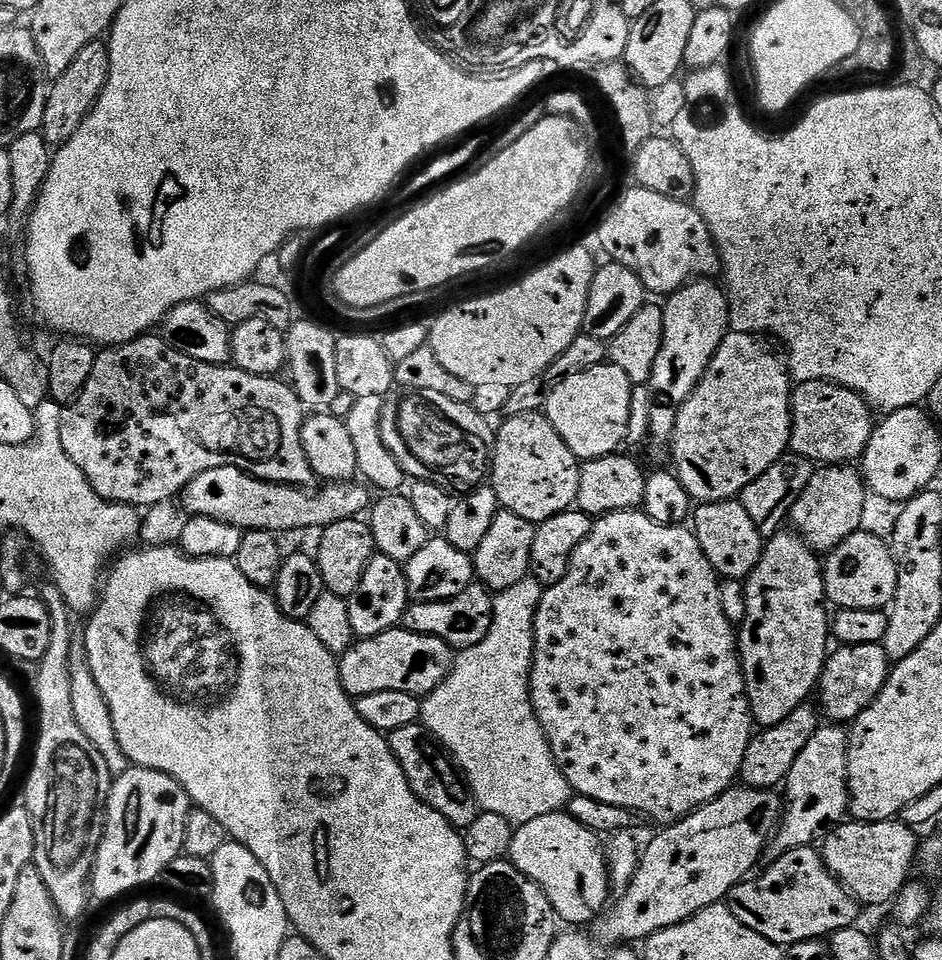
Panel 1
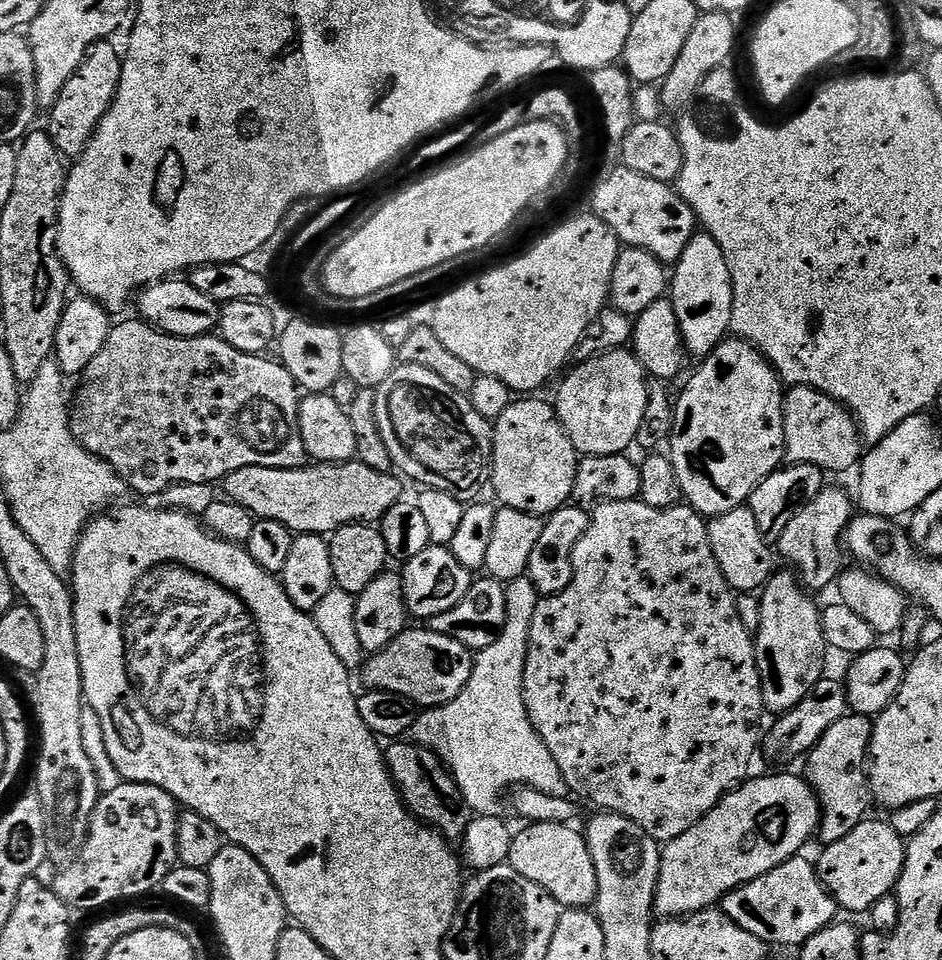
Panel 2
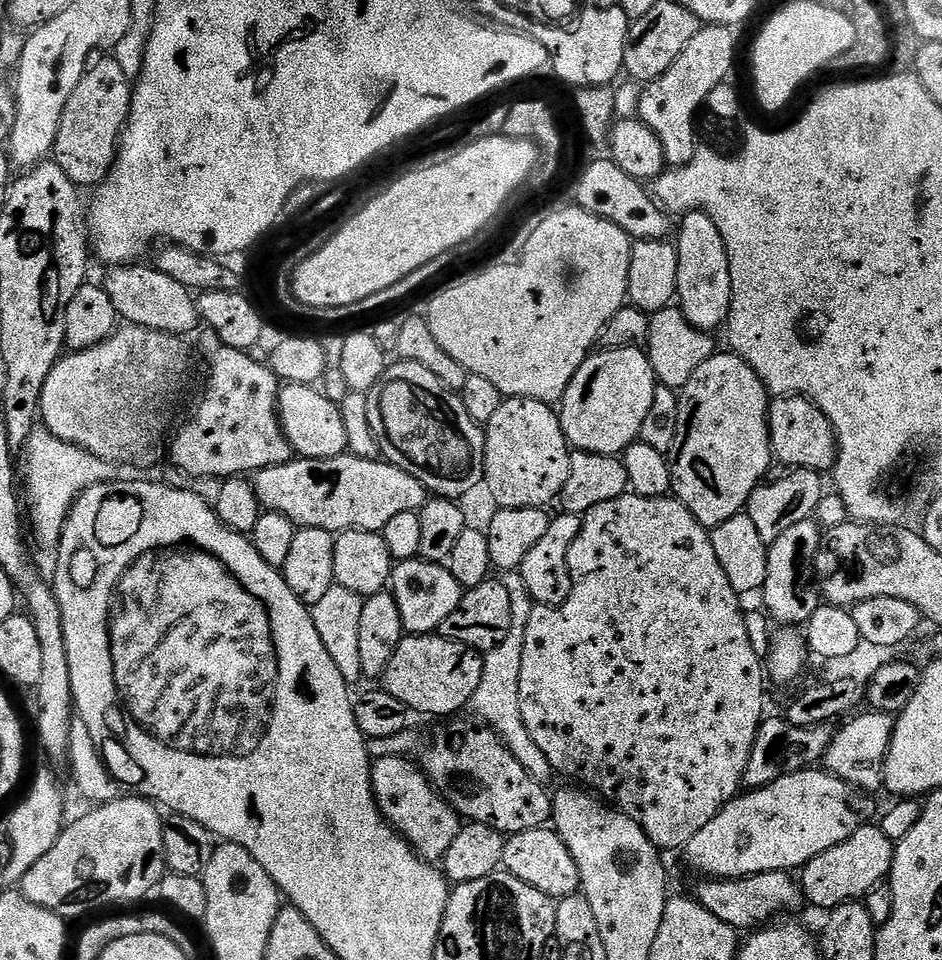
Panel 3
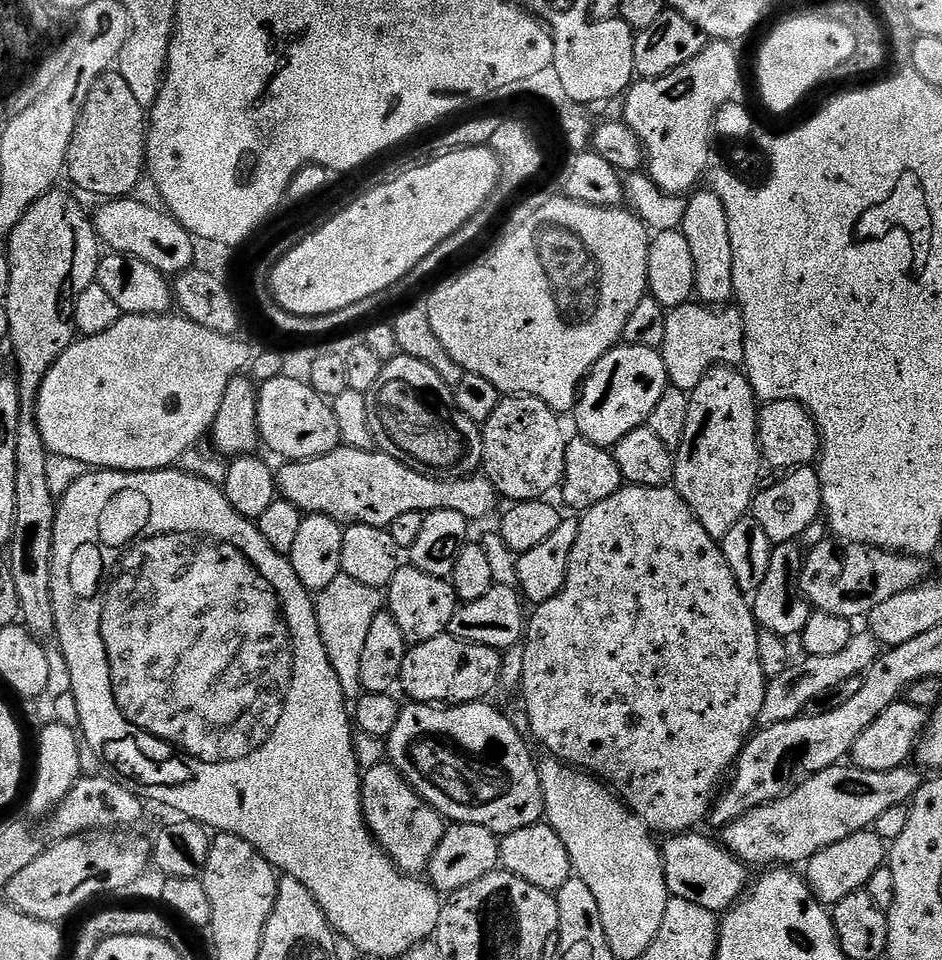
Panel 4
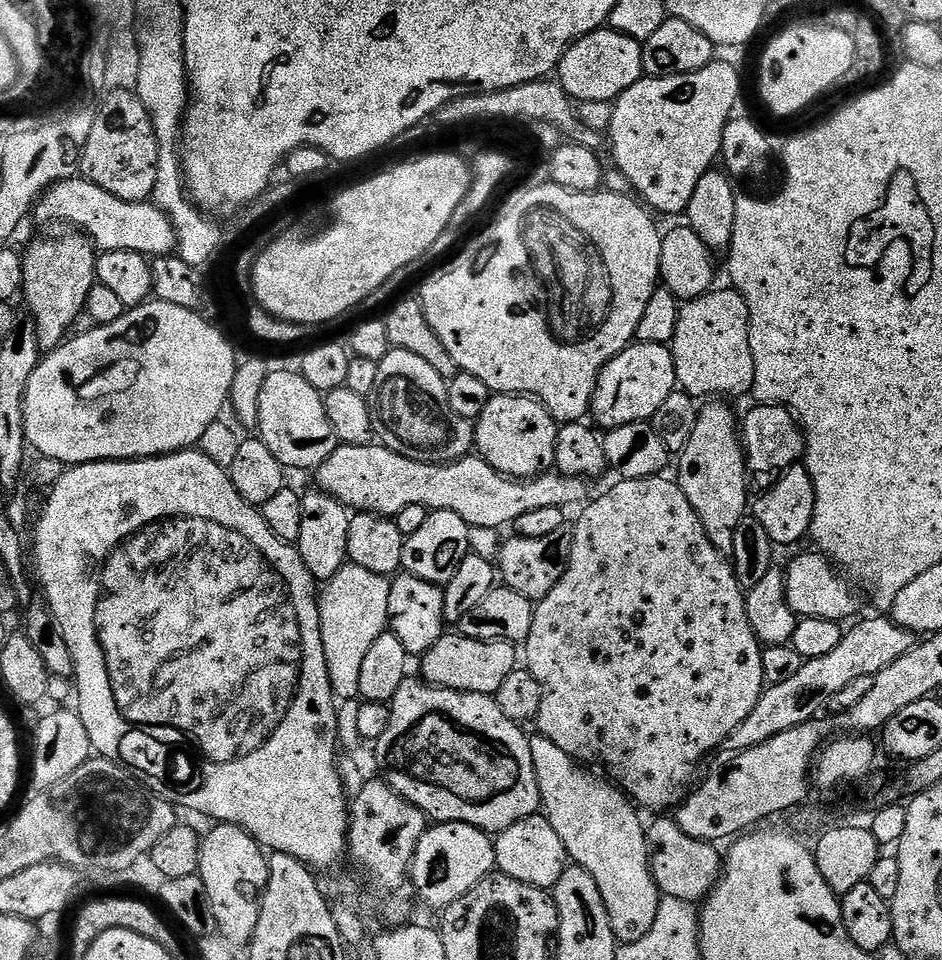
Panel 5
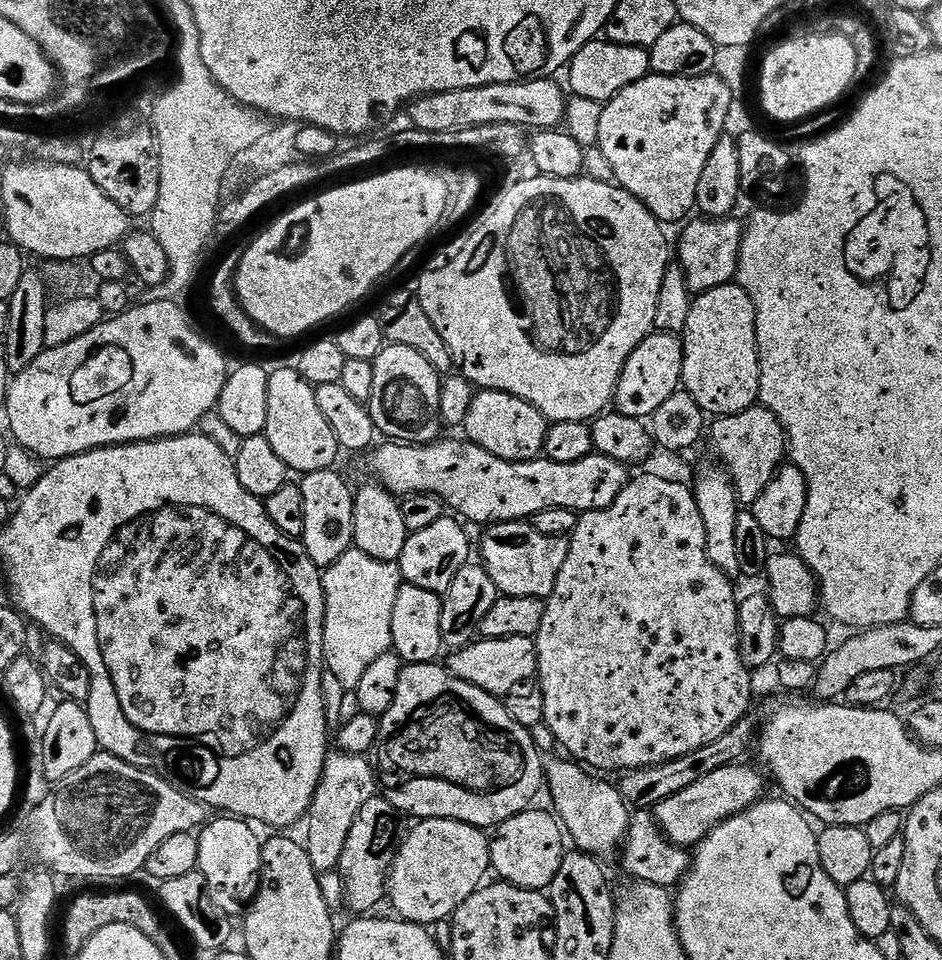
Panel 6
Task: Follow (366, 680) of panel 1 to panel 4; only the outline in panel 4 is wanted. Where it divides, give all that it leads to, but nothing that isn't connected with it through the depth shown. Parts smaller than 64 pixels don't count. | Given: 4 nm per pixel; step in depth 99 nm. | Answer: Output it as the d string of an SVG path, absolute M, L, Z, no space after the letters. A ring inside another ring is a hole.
M445 634L409 647L402 662L399 687L404 688L409 701L417 704L451 706L484 702L495 688L501 687L503 661L503 655L495 648L471 644Z

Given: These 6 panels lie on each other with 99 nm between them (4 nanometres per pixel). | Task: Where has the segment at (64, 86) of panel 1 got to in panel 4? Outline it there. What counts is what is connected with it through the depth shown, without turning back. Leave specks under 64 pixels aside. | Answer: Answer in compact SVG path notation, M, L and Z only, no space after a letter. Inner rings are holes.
M119 70L99 76L90 90L74 138L70 142L66 174L82 191L101 199L121 199L143 179L148 159L148 120L146 110L134 98Z

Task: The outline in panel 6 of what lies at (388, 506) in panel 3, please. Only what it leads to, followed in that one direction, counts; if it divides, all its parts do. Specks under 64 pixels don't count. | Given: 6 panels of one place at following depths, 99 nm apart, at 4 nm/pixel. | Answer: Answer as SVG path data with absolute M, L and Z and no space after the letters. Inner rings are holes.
M441 438L434 444L384 442L384 445L381 443L371 449L370 455L367 457L367 459L369 458L368 464L372 467L373 474L377 476L373 477L378 481L380 487L392 493L393 496L397 498L436 496L442 501L445 509L451 510L457 517L467 521L469 525L480 524L479 526L501 524L511 520L527 521L529 518L537 516L542 510L551 508L568 508L577 514L597 512L610 506L614 502L614 498L618 498L621 490L628 485L630 479L629 469L625 465L614 462L614 458L606 458L599 454L587 456L578 462L554 462L547 458L510 462L490 454L490 450L482 450L482 446L471 444L467 438L459 439Z

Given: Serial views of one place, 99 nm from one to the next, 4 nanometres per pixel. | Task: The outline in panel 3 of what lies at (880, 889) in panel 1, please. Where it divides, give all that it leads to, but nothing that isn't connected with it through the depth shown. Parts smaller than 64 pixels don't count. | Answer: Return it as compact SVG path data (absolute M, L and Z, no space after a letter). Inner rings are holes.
M861 826L854 834L850 834L850 838L846 838L846 842L830 846L830 850L810 858L810 862L804 865L798 876L803 899L809 900L816 908L824 908L823 910L859 901L870 890L874 890L874 886L889 879L895 853L894 841L886 838L878 826Z

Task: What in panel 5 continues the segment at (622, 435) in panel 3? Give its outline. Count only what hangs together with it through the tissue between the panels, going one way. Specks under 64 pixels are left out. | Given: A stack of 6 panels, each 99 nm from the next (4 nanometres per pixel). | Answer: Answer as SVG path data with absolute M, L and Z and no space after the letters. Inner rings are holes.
M633 342L601 370L592 395L591 419L604 430L626 426L630 422L651 421L658 406L662 406L677 388L671 347Z

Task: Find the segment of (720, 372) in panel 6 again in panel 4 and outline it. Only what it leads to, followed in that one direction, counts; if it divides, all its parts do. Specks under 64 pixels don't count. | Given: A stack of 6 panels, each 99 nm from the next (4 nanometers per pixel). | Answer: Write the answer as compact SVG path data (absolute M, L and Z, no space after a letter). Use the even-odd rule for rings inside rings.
M689 302L671 309L666 315L666 338L662 342L662 346L658 349L662 362L666 362L666 374L668 375L668 382L671 387L682 390L683 392L691 394L698 386L698 382L702 382L702 378L712 368L718 368L721 366L740 366L744 362L744 323L742 322L742 314L739 308L735 306L712 306L708 307L699 302Z

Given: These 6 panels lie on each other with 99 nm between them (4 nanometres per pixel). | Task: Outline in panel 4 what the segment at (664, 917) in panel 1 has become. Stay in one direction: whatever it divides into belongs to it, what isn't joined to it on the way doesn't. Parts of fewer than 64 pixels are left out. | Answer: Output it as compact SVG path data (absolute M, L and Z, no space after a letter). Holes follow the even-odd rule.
M839 763L822 770L803 780L785 796L740 816L723 829L723 847L745 866L800 866L814 854L826 850L826 846L834 846L836 842L850 838L850 834L871 829L886 810L899 804L907 805L922 783L919 767L905 766L885 772L863 772L855 766L844 767Z

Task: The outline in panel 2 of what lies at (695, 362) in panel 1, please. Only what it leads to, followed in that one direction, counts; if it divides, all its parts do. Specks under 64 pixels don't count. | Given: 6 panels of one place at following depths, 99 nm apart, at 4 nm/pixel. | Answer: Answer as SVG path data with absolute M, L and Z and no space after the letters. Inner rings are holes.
M700 230L682 250L670 272L670 299L678 318L678 330L689 357L709 356L729 335L732 323L732 283L726 258L709 232Z

